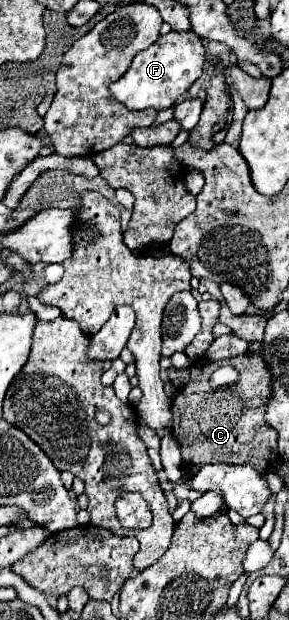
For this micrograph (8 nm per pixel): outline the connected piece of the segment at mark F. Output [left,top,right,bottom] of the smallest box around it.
[109,31,205,111]

